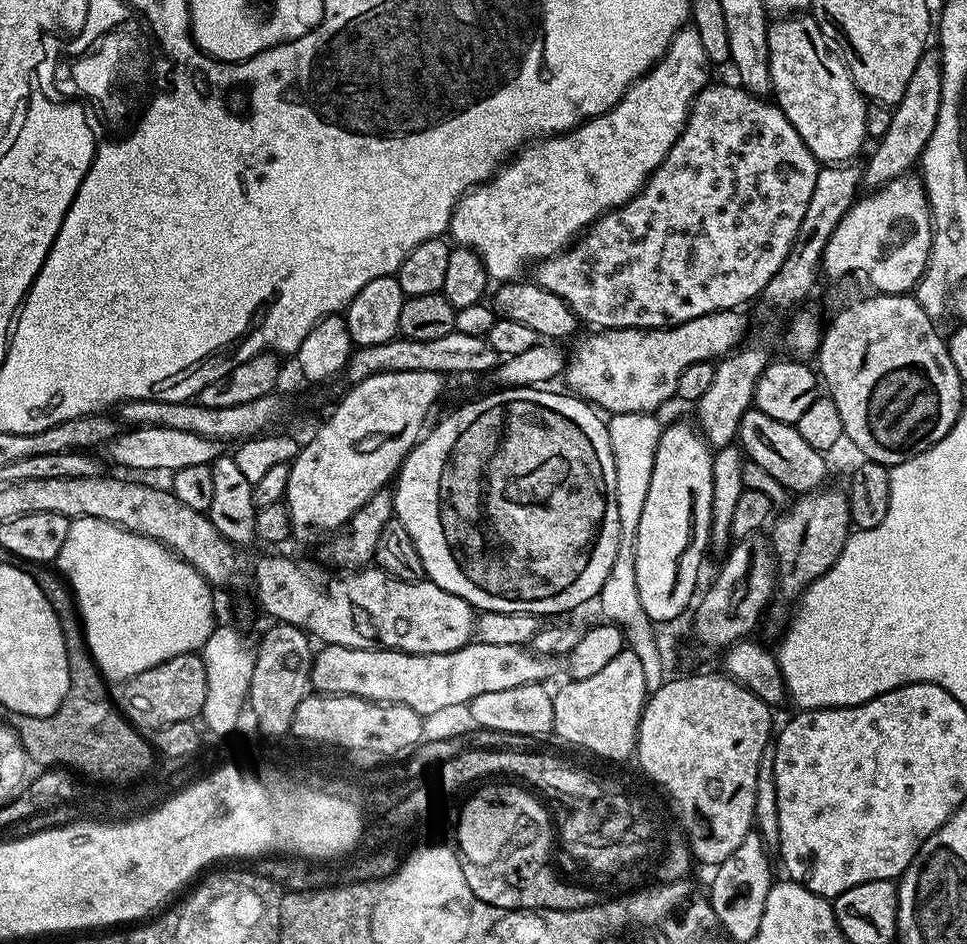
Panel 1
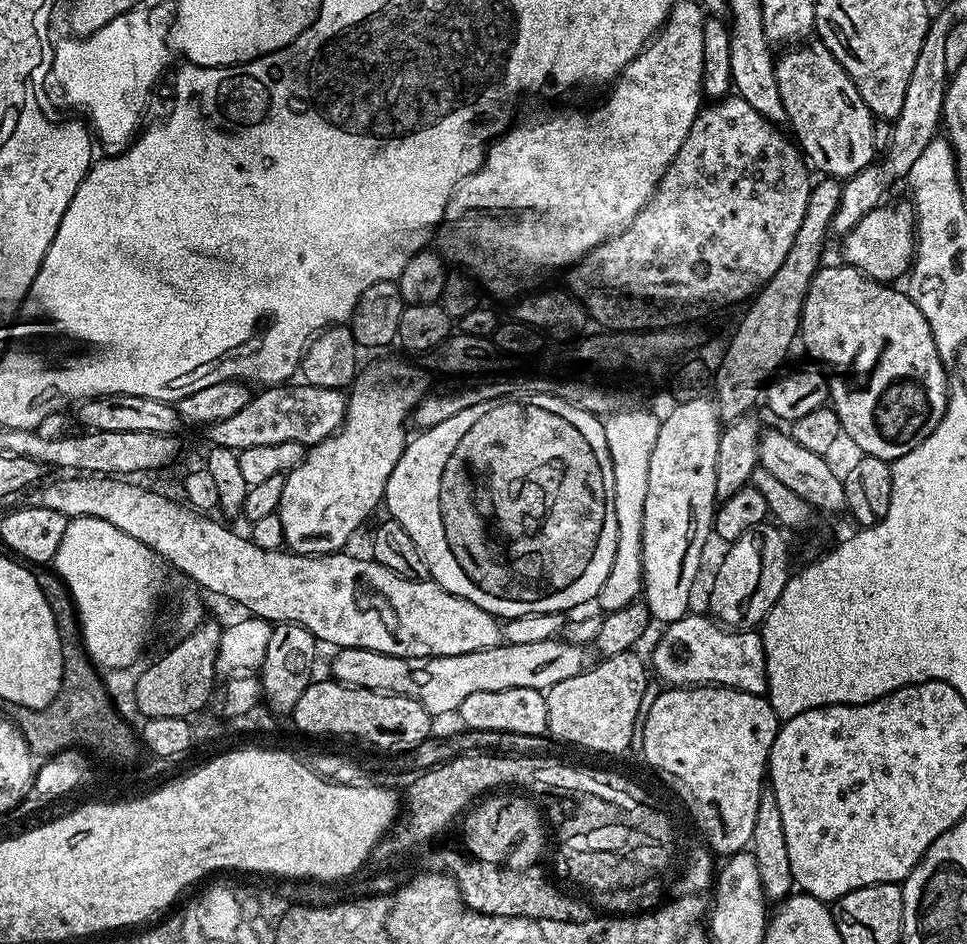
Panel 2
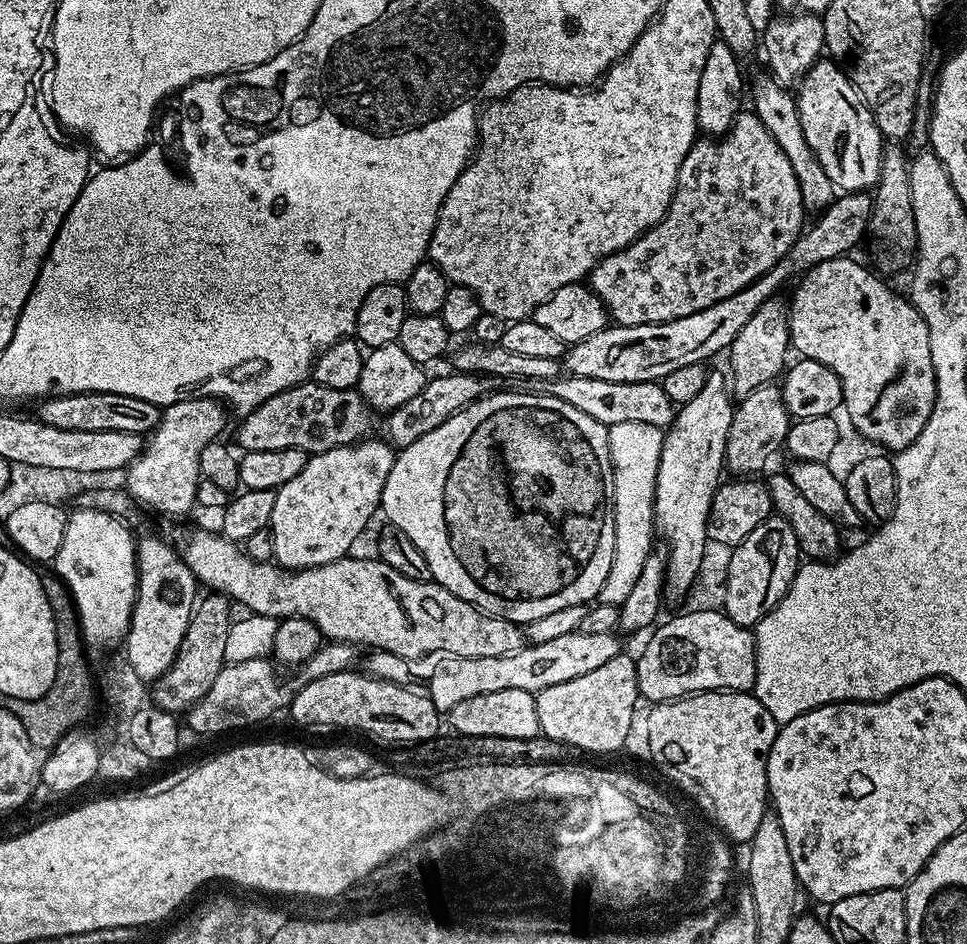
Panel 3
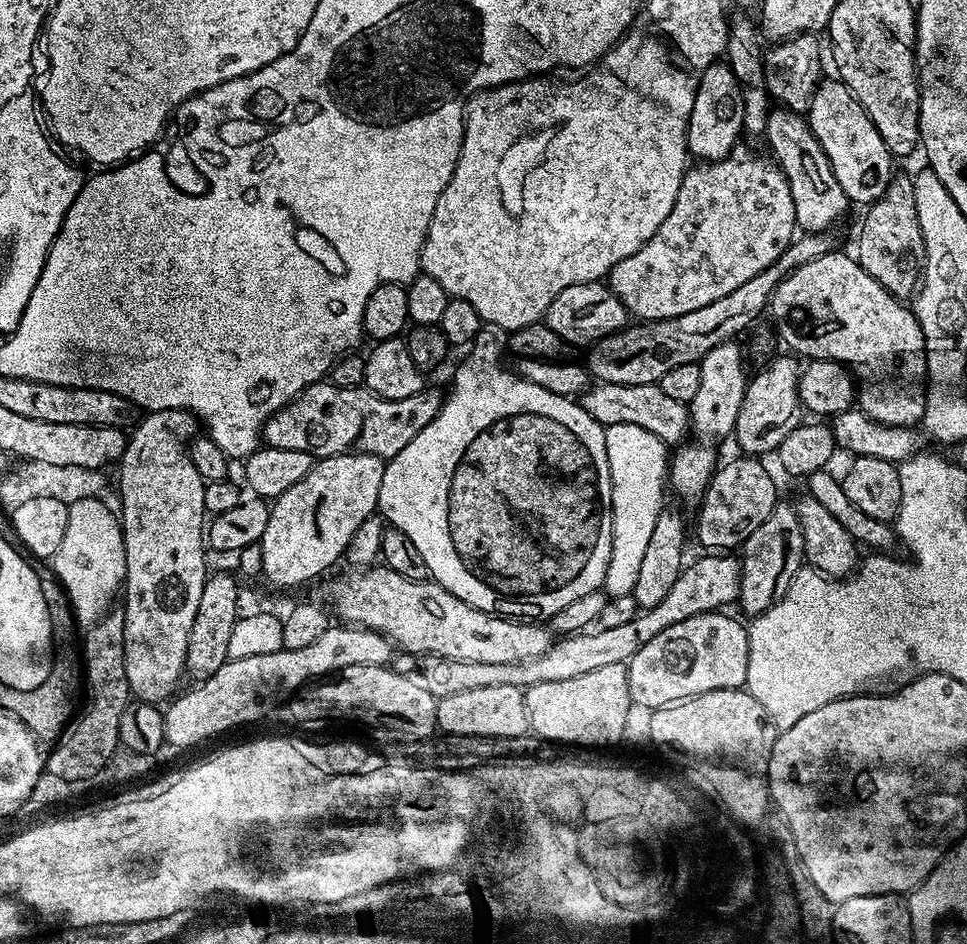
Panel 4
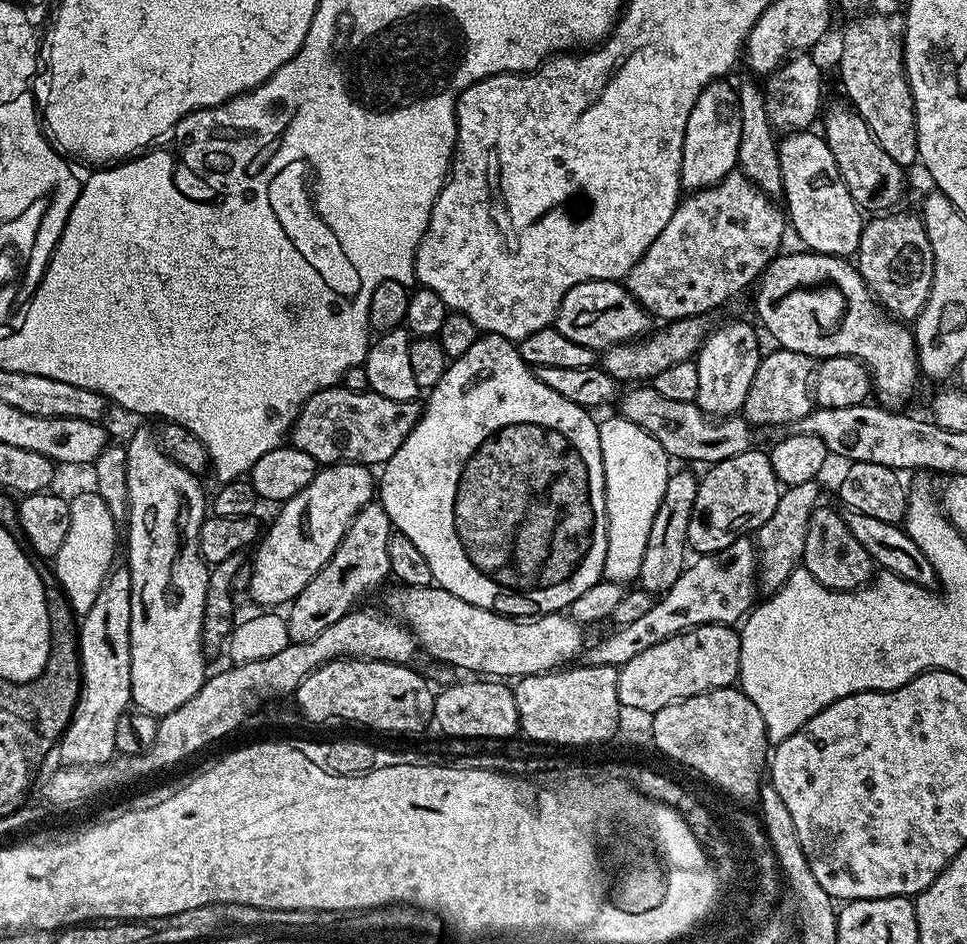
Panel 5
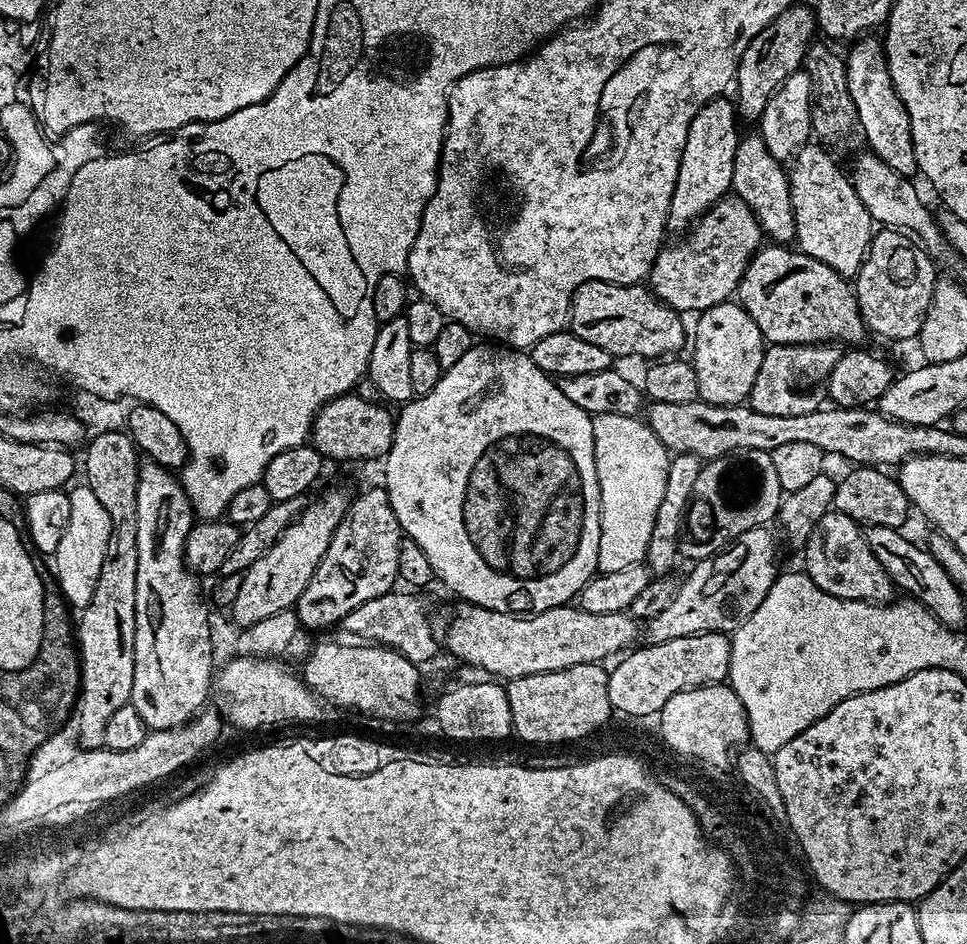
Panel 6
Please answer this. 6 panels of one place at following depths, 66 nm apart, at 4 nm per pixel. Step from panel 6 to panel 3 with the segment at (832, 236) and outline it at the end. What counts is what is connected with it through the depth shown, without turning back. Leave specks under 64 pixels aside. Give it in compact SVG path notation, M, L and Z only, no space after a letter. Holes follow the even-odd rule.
M767 74L751 77L750 96L752 92L751 111L770 130L770 138L782 146L782 154L790 158L790 167L794 169L794 178L798 178L798 186L802 190L802 202L805 209L824 210L832 203L834 199L834 189L830 178L826 178L826 170L822 170L822 162L814 158L814 150L810 150L810 142L806 142L806 134L802 134L802 120L798 118L798 108L796 106L796 97L785 85L779 84Z

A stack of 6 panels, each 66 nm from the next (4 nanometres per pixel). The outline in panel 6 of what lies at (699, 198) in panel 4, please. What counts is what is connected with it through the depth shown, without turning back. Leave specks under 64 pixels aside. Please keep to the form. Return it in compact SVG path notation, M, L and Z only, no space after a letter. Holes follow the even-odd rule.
M734 194L726 195L687 229L677 244L661 247L646 277L650 291L681 314L699 314L731 301L737 295L746 266L762 247L760 239L765 236L750 206Z

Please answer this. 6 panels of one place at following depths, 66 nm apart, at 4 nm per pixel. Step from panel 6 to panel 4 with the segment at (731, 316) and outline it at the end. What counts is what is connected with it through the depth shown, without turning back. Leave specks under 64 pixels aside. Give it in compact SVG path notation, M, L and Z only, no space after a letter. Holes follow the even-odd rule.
M729 342L714 346L699 360L702 370L700 388L696 397L687 407L691 420L691 435L693 437L696 435L704 444L688 442L677 447L671 457L667 474L671 491L673 488L684 500L696 502L703 496L712 480L713 472L718 467L716 452L708 444L718 443L723 436L731 437L738 422L738 409L742 407L742 398L750 379L750 372L744 369L744 352L738 344Z

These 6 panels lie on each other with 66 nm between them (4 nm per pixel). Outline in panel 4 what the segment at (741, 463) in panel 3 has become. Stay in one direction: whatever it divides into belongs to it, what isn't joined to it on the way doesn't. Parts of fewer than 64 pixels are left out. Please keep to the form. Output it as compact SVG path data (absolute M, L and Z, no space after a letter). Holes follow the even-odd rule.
M791 355L788 356L774 357L757 376L755 373L749 379L744 391L742 407L738 409L738 422L734 429L734 441L736 440L737 446L741 448L741 453L753 458L763 457L763 452L775 453L782 438L786 438L786 434L790 434L790 430L794 430L802 422L798 394L801 365Z

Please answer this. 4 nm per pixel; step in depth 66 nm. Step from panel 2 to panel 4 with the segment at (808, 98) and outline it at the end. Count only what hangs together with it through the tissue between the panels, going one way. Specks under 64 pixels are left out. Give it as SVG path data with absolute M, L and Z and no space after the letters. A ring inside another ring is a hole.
M838 78L821 79L816 85L816 92L806 113L806 119L814 138L818 138L818 146L826 154L830 162L830 170L834 170L834 178L838 178L838 186L846 194L853 205L869 206L883 197L890 186L894 175L894 157L882 142L882 134L870 122L866 110L854 98L854 94Z

